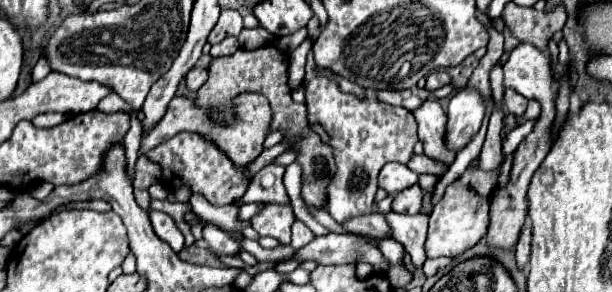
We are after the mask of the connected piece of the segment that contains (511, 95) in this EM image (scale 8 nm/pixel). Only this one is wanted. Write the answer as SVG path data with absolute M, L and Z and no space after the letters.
M506 89L504 91L504 105L508 113L512 113L516 116L521 116L526 111L526 97L522 97L520 93L516 93L514 89Z

